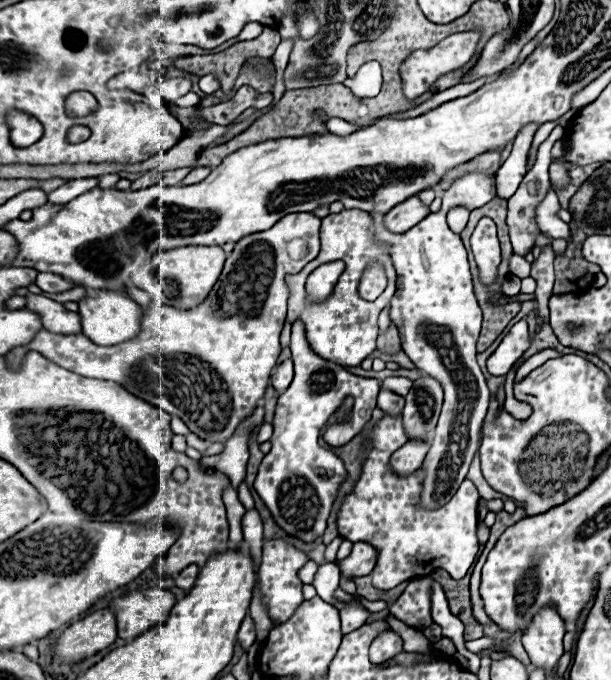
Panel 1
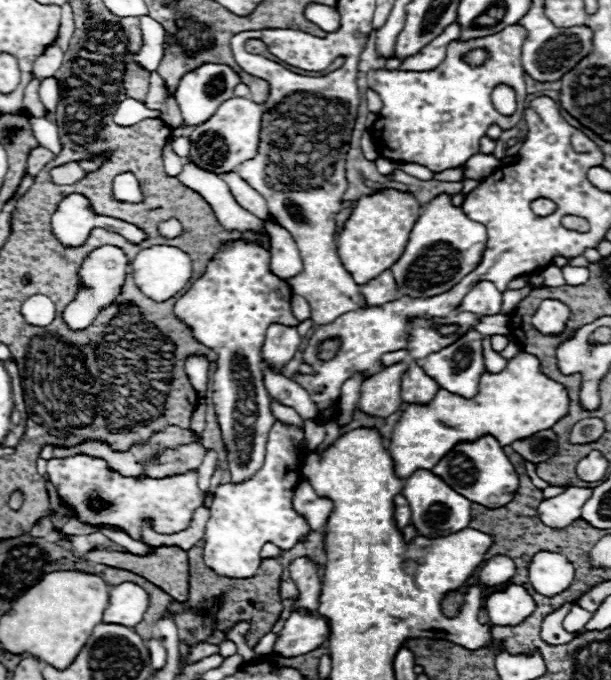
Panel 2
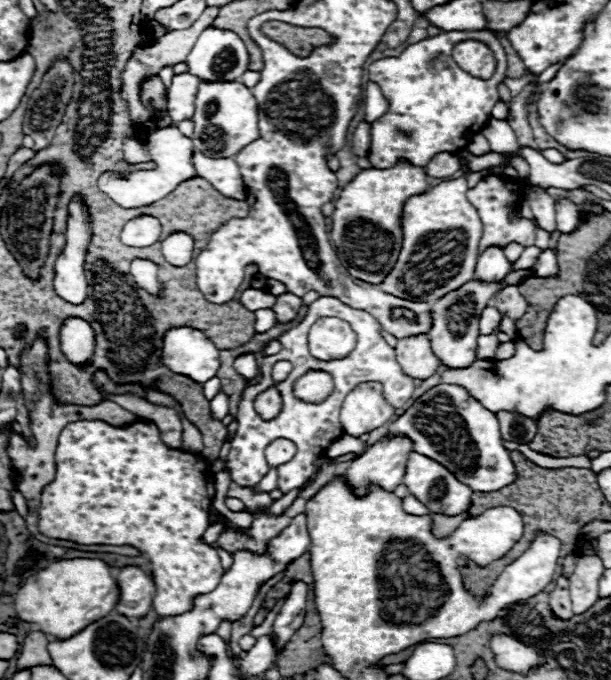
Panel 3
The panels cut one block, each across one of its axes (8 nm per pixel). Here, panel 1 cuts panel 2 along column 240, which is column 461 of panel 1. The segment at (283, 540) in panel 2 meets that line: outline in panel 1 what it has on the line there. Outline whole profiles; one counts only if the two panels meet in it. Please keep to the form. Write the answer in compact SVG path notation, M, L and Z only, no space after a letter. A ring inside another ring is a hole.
M384 414L384 418L372 428L372 434L368 436L368 442L372 446L368 448L368 456L362 462L362 474L360 474L354 490L344 496L344 500L340 504L340 510L338 510L336 524L338 524L340 536L344 536L346 540L350 540L350 542L368 542L376 548L378 562L374 566L374 572L370 574L374 588L390 590L390 588L396 588L400 582L406 582L406 580L412 580L412 578L418 578L418 576L428 576L438 568L448 570L450 576L456 578L456 580L464 578L466 572L470 570L470 566L474 564L476 554L478 554L478 540L476 540L478 512L476 512L476 506L478 506L480 496L478 496L476 486L470 480L468 480L468 484L460 484L454 498L442 508L436 508L436 510L418 508L424 470L418 468L410 476L398 476L390 468L390 456L396 452L396 448L400 448L406 442L402 416Z

